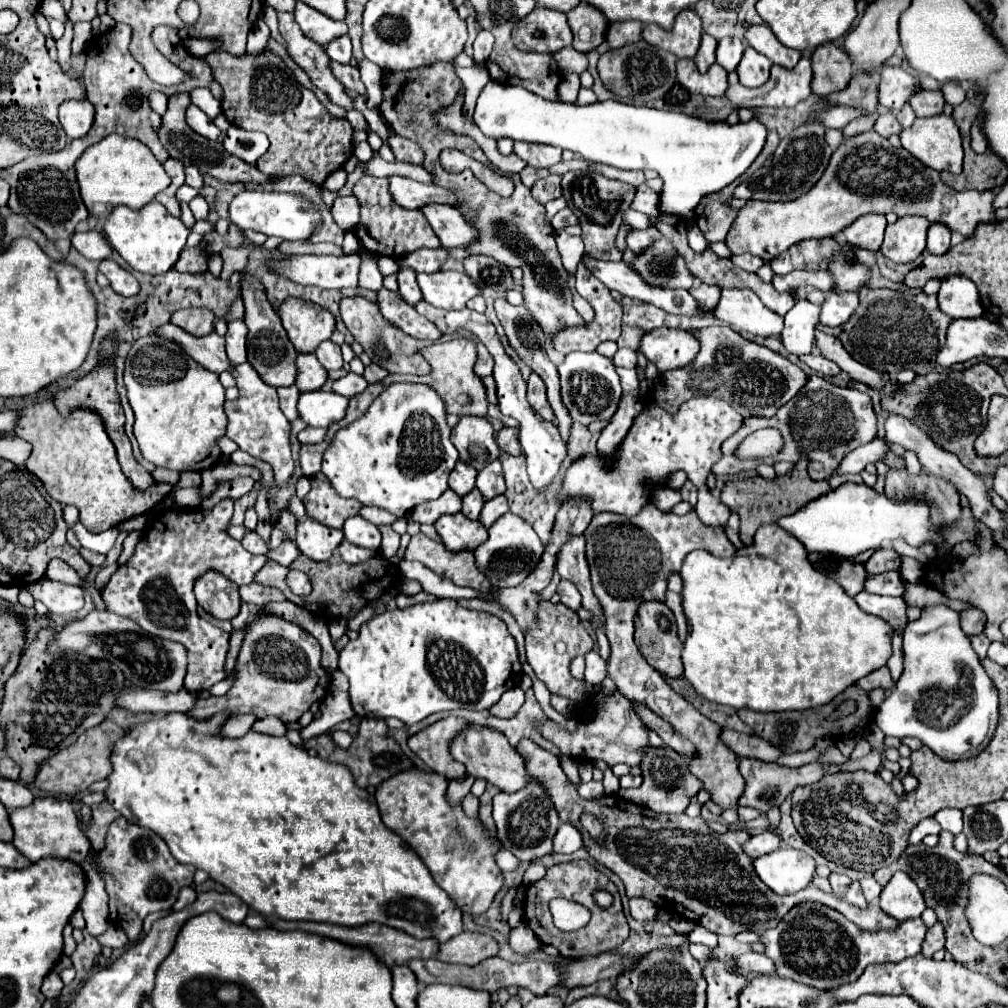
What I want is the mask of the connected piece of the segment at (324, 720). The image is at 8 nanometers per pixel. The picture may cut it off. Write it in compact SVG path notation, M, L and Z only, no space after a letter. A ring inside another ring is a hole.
M331 688L329 696L321 704L321 716L315 716L309 726L301 728L301 736L303 736L303 740L311 740L319 734L333 730L339 722L349 720L351 716L353 716L353 708L349 702L349 694L341 692L337 688Z

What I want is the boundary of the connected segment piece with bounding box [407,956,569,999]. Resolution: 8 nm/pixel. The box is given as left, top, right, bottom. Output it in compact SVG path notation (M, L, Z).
M429 958L429 960L411 960L407 964L415 974L421 986L427 984L463 984L469 988L479 988L479 990L487 990L487 992L497 992L501 988L527 988L531 990L535 996L543 996L549 994L560 996L565 999L569 990L559 986L559 972L551 962L541 962L541 960L531 960L531 962L523 962L523 964L513 964L507 962L503 958L489 958L483 960L477 966L443 966L441 962L437 962L437 958Z

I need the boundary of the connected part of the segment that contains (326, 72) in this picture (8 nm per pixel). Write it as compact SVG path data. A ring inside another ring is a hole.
M279 12L279 32L287 44L287 54L295 60L295 64L307 72L311 82L323 90L329 100L341 108L349 106L351 100L345 92L345 86L333 78L329 68L329 56L323 52L323 46L307 38L297 26L291 12Z

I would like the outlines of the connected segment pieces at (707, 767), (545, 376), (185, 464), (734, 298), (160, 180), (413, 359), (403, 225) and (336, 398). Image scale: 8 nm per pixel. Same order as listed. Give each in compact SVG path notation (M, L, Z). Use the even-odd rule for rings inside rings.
M647 504L637 516L631 518L607 512L595 514L583 536L587 540L587 560L591 566L593 592L603 606L605 634L611 642L611 658L607 664L609 676L615 680L617 690L623 696L647 704L657 716L671 722L671 726L695 746L695 754L691 758L685 758L691 774L703 782L703 788L711 794L711 800L721 806L721 810L737 810L745 782L739 774L737 756L731 754L729 746L723 740L719 740L721 728L699 714L699 710L695 710L695 706L689 704L683 696L679 696L665 682L665 678L653 666L649 666L633 640L633 618L637 606L643 600L665 600L669 572L677 572L683 564L683 558L691 550L703 548L715 556L733 556L737 552L733 542L727 538L721 526L705 526L694 509L681 517L671 512L661 512L653 504Z
M495 300L495 312L497 312L497 318L501 320L503 328L505 328L505 334L511 342L511 346L517 350L519 358L535 372L541 376L541 380L545 382L547 386L547 398L549 398L549 404L557 416L557 428L561 432L561 438L567 442L569 436L571 436L571 416L567 414L567 408L563 406L561 402L561 394L559 394L559 374L557 374L557 366L549 360L547 356L547 350L545 350L545 344L547 344L547 338L545 338L545 332L543 328L539 330L539 324L535 322L535 318L531 318L531 312L525 308L525 306L511 306L507 300Z
M145 336L139 338L127 356L125 362L125 386L129 404L135 412L135 438L143 452L143 458L153 462L155 466L171 468L177 472L187 470L203 470L221 460L221 450L217 448L215 440L225 434L227 430L227 414L223 410L225 404L225 388L219 382L219 376L199 368L199 364L183 354L179 346L171 340L159 336Z
M723 290L721 302L715 306L715 316L731 326L739 326L757 336L779 336L783 318L767 310L753 290Z
M109 134L97 144L89 146L77 160L75 170L77 182L81 186L81 198L89 214L97 216L99 220L105 220L119 204L125 204L131 210L139 210L169 186L167 172L151 154L151 150L147 150L147 146L143 146L139 140L123 138L117 134Z
M353 296L353 298L343 298L339 302L339 312L341 318L347 326L347 330L353 334L353 338L363 346L363 350L371 356L371 360L385 368L387 372L397 372L397 374L419 374L425 376L429 374L429 364L421 358L421 354L417 350L421 350L423 346L427 346L427 342L417 342L415 338L407 340L407 334L403 334L401 330L395 330L395 326L391 326L391 322L383 322L383 318L379 318L379 308L375 306L373 300L361 298L361 296Z
M363 176L357 184L355 184L355 196L361 202L361 222L355 228L355 234L359 236L361 244L365 246L365 250L373 252L373 254L381 254L381 256L403 256L407 252L419 250L419 248L439 248L439 238L435 236L435 232L431 230L427 218L423 216L423 212L419 210L407 210L401 208L393 202L389 188L387 188L387 178L373 178L373 176ZM369 236L375 238L381 246L369 246Z
M323 390L303 392L297 402L299 416L309 426L329 426L333 422L339 422L345 416L347 406L349 406L349 398Z

